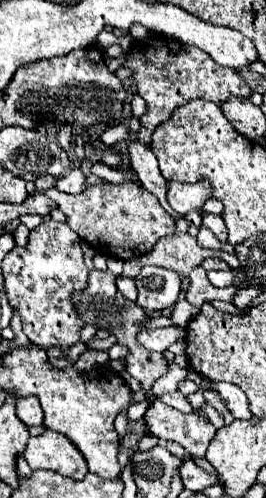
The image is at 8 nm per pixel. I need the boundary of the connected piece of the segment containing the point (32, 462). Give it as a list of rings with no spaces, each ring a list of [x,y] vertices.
[[[49,429],[39,437],[29,437],[23,457],[33,471],[51,469],[71,479],[83,479],[87,473],[87,463],[77,447],[65,435]]]

